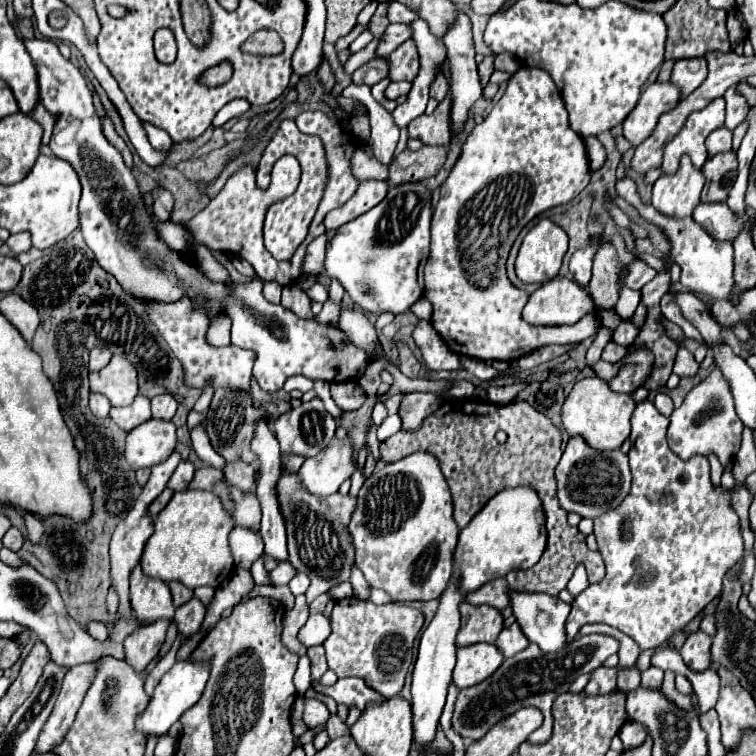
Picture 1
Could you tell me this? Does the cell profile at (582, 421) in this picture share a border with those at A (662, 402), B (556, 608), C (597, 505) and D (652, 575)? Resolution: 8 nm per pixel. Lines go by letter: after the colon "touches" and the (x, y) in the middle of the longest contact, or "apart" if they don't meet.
A: apart
B: apart
C: touches (592, 447)
D: touches (630, 420)

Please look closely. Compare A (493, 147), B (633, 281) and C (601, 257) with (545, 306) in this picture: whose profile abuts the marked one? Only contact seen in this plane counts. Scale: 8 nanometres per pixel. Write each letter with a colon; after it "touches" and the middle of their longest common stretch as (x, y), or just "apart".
A: touches (549, 325)
B: apart
C: touches (591, 297)

